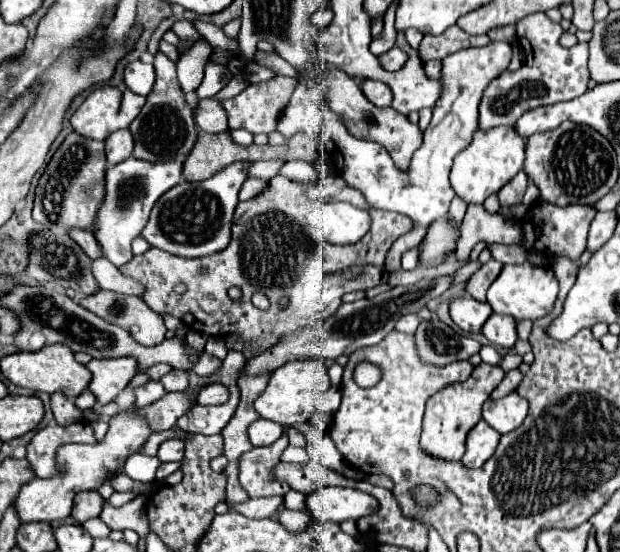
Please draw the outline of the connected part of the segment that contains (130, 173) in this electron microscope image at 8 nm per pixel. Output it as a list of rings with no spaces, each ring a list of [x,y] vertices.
[[[130,157],[106,171],[106,199],[102,209],[98,211],[94,235],[98,243],[102,245],[102,251],[108,261],[112,261],[116,267],[122,267],[132,259],[130,245],[146,227],[154,203],[160,199],[162,193],[178,185],[180,179],[182,179],[180,161],[146,163],[146,161],[138,161]]]

